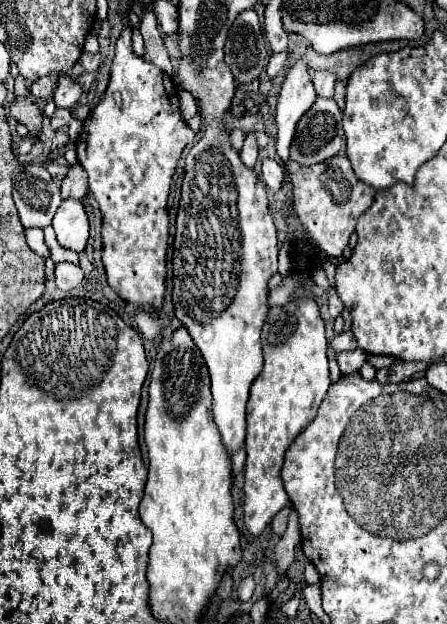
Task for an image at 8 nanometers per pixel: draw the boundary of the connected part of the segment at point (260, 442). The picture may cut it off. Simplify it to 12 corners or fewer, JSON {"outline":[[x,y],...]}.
{"outline":[[314,299],[268,311],[250,387],[244,521],[288,495],[284,451],[330,383]]}

